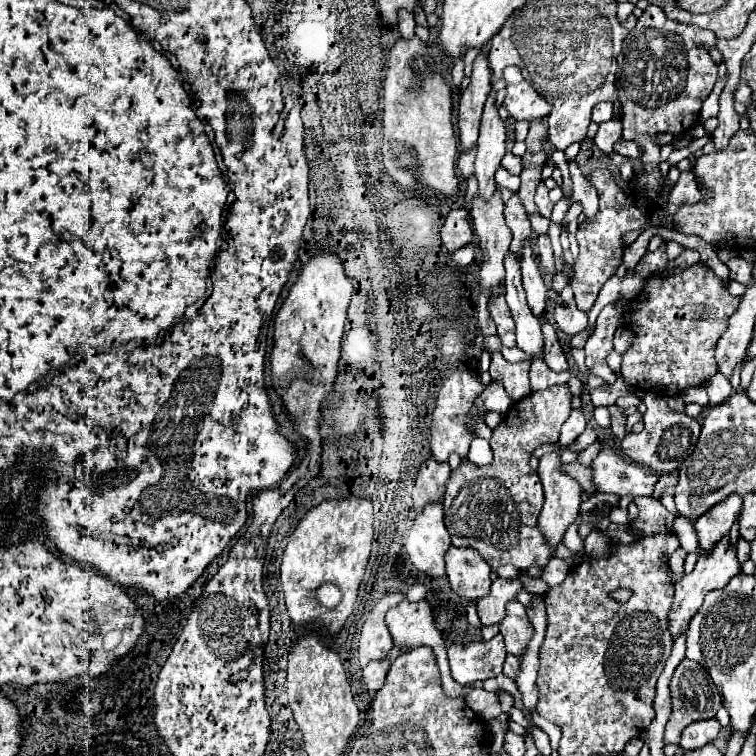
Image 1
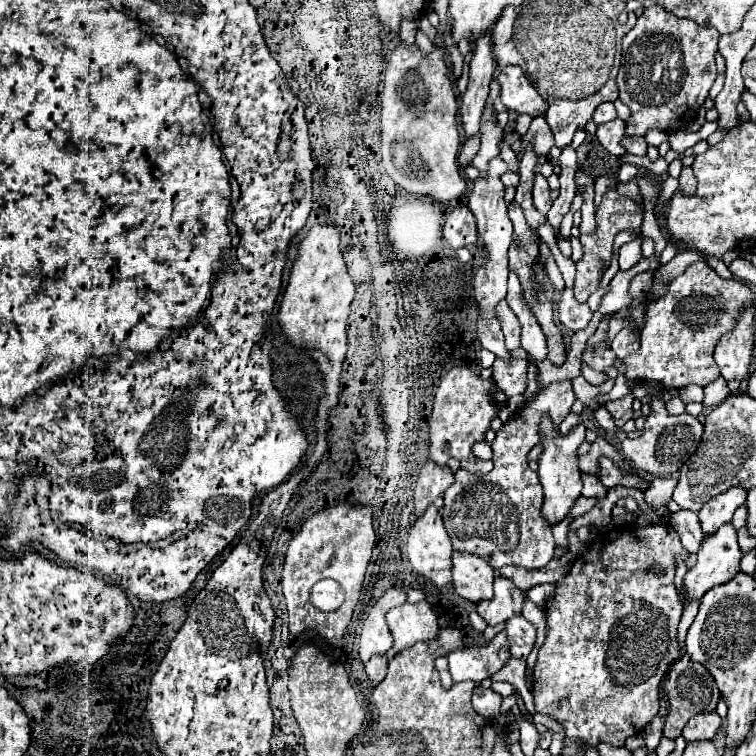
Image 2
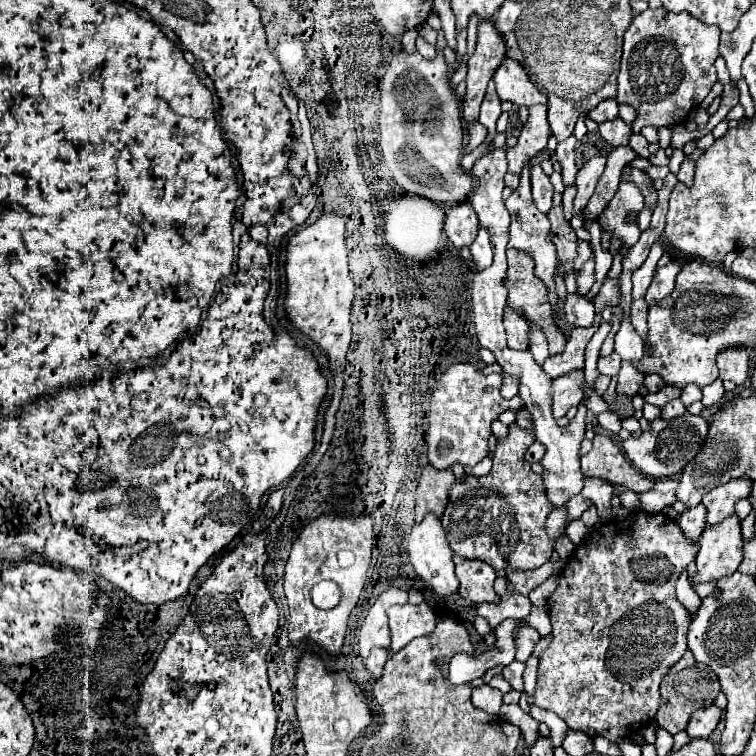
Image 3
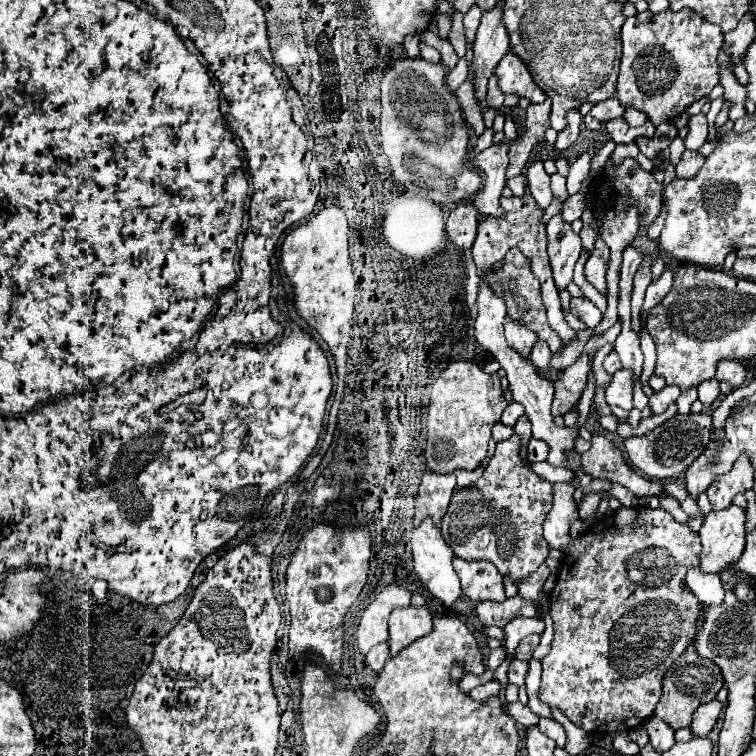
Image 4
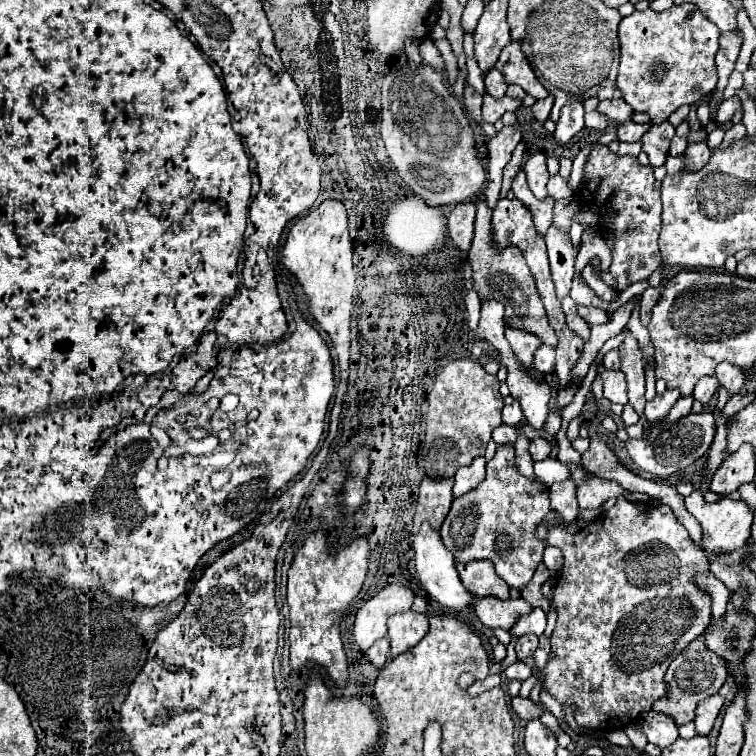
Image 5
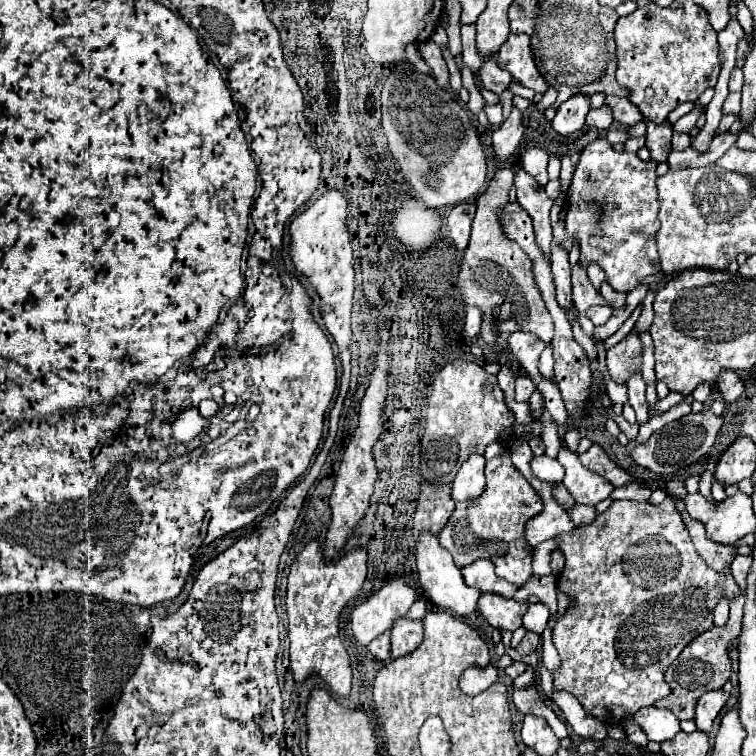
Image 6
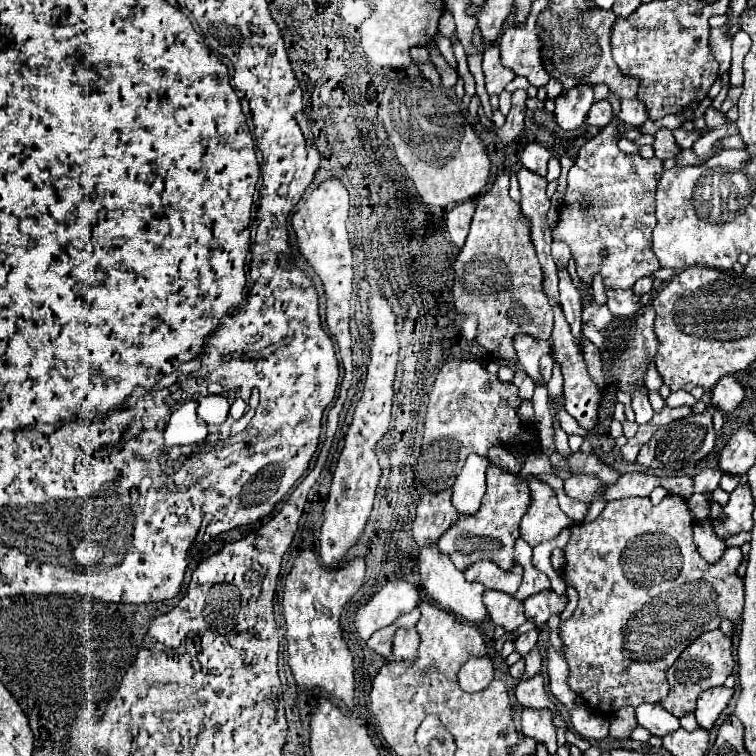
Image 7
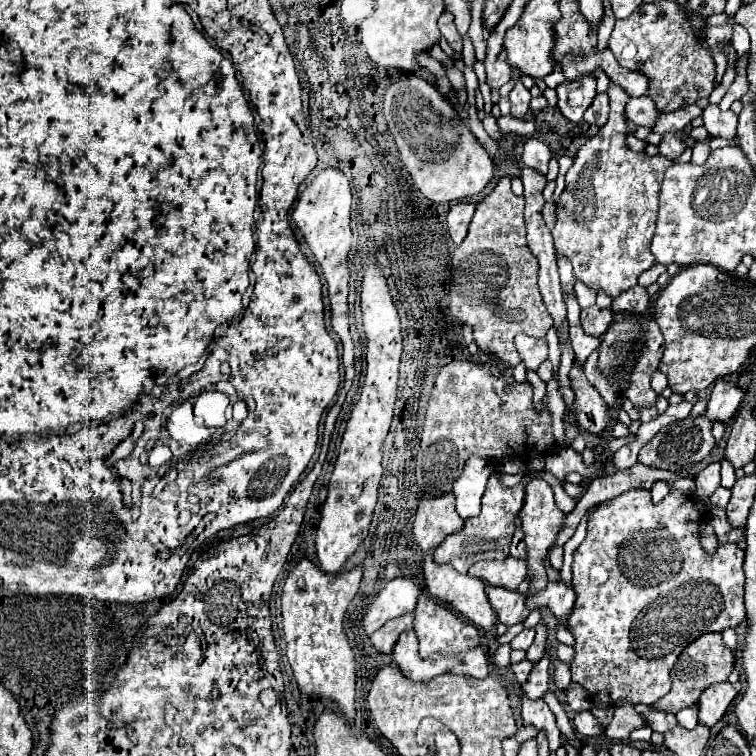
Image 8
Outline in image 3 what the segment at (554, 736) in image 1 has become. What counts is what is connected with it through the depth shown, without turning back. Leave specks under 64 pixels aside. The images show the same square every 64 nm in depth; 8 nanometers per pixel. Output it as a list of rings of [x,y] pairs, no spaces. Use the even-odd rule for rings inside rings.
[[[514,660],[514,662],[512,662],[512,664],[508,664],[500,674],[502,674],[502,678],[506,678],[506,680],[512,684],[512,688],[514,688],[514,690],[524,692],[522,672],[524,672],[524,664],[522,664],[522,662],[518,662],[518,660]]]

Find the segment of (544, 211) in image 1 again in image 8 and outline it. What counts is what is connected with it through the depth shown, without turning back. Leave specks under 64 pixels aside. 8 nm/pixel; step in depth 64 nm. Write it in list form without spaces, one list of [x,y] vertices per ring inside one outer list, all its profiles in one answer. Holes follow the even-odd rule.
[[[536,138],[526,140],[524,152],[522,152],[522,162],[524,162],[524,166],[534,168],[534,170],[538,170],[540,174],[546,174],[546,172],[548,172],[548,160],[550,160],[550,158],[552,158],[550,148],[548,148],[544,142],[540,142],[540,140],[536,140]]]

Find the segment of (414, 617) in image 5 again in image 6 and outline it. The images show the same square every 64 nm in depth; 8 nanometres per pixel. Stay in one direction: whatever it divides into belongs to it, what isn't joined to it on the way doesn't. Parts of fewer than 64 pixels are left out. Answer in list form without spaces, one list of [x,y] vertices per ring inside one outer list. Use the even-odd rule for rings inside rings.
[[[398,618],[392,624],[392,658],[406,656],[414,652],[422,640],[422,620]]]

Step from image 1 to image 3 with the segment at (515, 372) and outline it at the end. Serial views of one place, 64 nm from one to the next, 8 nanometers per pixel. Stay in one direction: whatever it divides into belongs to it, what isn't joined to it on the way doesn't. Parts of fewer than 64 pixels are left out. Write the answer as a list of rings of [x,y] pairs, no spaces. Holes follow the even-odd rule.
[[[502,374],[502,396],[504,398],[512,398],[518,394],[518,382],[514,382],[514,378],[510,378],[510,374]]]

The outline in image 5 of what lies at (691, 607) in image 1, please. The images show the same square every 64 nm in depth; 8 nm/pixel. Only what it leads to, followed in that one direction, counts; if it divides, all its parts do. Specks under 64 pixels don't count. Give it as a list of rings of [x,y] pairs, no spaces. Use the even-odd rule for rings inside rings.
[[[692,492],[690,496],[684,498],[686,510],[700,522],[702,526],[702,544],[704,550],[710,550],[710,554],[724,554],[724,552],[734,552],[736,548],[742,548],[746,540],[750,538],[750,526],[752,526],[752,510],[744,500],[732,500],[732,498],[722,498],[720,502],[706,504],[702,500],[700,492]]]

